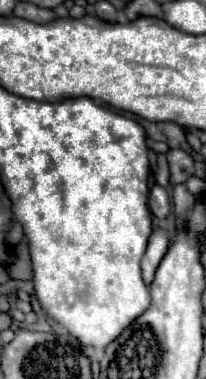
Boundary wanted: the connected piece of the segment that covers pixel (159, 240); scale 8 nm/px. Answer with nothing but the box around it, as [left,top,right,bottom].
[141,231,169,285]

